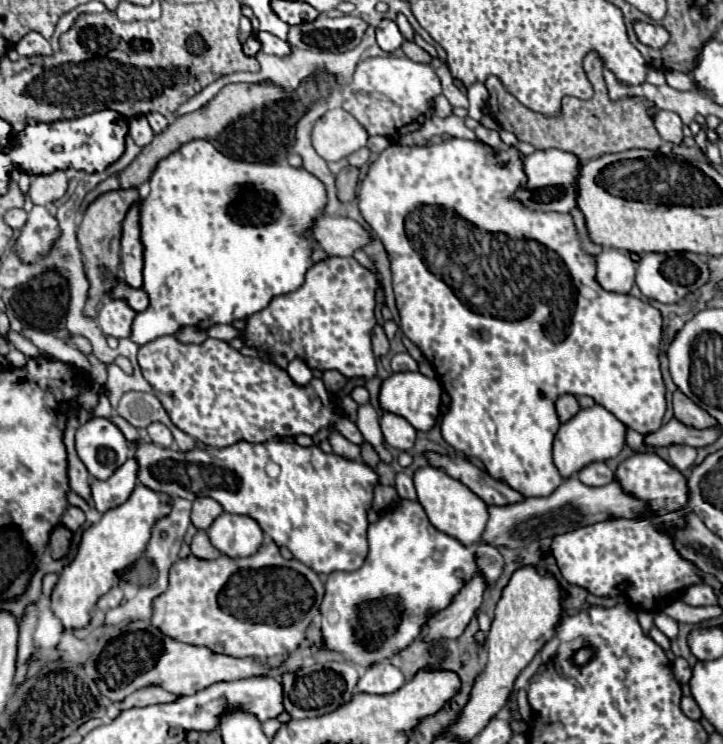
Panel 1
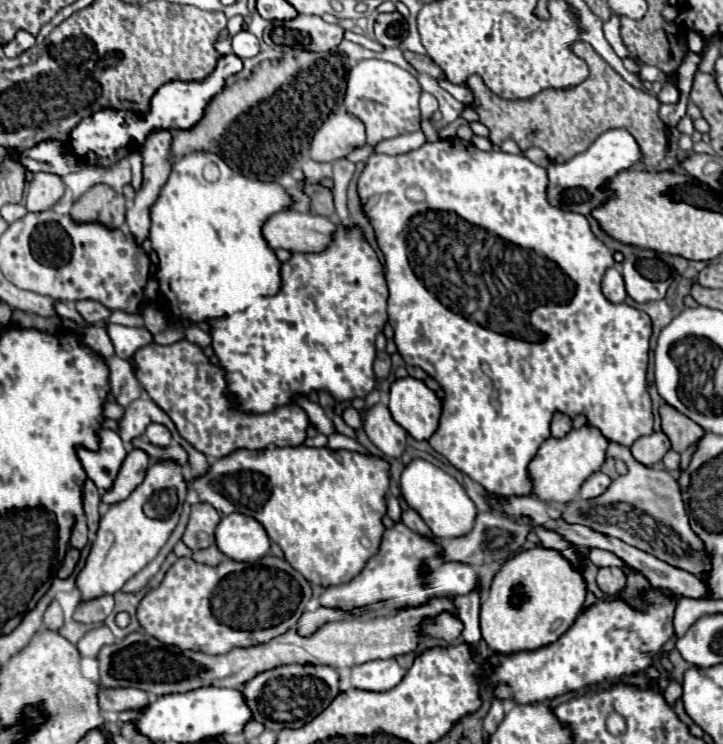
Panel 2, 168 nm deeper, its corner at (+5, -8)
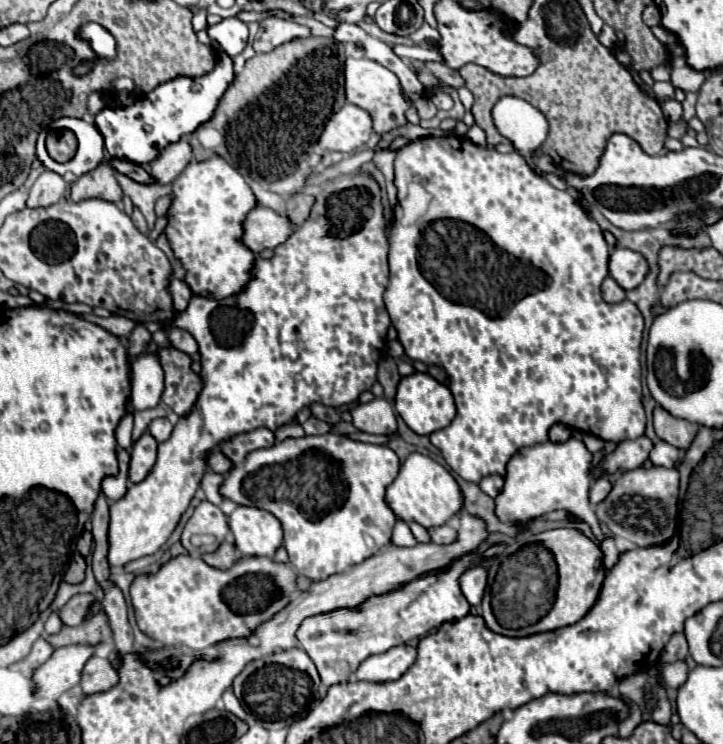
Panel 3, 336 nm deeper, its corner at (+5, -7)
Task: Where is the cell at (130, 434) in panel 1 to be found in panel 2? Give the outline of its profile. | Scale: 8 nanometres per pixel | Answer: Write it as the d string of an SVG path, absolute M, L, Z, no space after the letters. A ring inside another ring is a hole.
M134 438L134 440L132 440L132 446L138 448L138 450L144 450L152 460L158 460L158 462L170 460L170 462L176 462L176 464L180 464L180 466L186 466L186 452L184 452L184 448L178 446L178 444L176 444L176 446L170 444L170 446L166 446L166 448L158 448L158 446L152 446L150 442L144 442L144 440L140 440L140 438Z

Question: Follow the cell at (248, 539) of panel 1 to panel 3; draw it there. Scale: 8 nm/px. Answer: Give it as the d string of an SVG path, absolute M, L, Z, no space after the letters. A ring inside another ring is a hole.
M240 505L228 517L228 525L234 533L236 547L246 555L268 555L272 557L282 545L282 525L266 509Z

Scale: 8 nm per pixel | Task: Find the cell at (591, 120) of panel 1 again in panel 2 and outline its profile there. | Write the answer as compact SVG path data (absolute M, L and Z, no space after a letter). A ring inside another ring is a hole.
M576 42L572 52L588 64L590 76L570 92L546 90L534 96L534 100L502 100L480 76L468 78L466 84L474 94L472 108L478 112L480 122L488 126L490 142L502 144L512 138L522 150L536 146L542 148L552 162L566 162L570 156L584 152L602 132L624 128L634 136L642 150L642 166L648 170L656 168L666 158L668 148L668 128L658 118L658 98L626 84L608 64L604 64L590 44Z

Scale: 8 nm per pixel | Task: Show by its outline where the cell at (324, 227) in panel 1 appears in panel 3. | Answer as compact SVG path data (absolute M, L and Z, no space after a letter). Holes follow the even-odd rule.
M254 207L244 219L242 243L258 255L262 249L274 249L278 243L284 243L290 231L294 231L294 225L284 215L272 209Z

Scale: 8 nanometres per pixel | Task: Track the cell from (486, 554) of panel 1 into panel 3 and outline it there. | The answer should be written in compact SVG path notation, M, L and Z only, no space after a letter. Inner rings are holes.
M398 521L396 527L394 527L394 533L392 533L392 543L398 545L398 547L414 547L416 545L416 539L410 531L410 527L404 523L404 521Z

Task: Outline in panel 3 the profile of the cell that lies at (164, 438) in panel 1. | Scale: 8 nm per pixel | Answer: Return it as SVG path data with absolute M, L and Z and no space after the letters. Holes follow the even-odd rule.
M164 417L164 419L154 419L154 421L150 423L148 431L150 431L150 435L154 435L154 439L156 439L158 443L162 443L162 441L166 441L166 439L170 437L170 433L172 433L172 423L170 423L166 417Z

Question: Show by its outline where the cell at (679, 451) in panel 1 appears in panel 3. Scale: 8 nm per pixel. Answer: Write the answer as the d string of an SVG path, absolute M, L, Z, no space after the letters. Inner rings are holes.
M660 439L654 441L654 447L648 455L648 459L654 463L654 465L662 465L662 467L676 467L678 463L678 449L676 447L670 447L668 443L662 443Z

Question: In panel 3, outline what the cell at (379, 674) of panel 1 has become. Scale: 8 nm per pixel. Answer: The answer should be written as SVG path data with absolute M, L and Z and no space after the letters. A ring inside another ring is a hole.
M396 645L386 653L370 655L356 669L356 677L360 681L396 681L400 679L408 667L416 661L416 647L412 645Z

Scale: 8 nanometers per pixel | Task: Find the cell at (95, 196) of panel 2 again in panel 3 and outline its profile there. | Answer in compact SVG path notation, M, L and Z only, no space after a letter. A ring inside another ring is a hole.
M102 161L96 169L92 169L86 175L80 175L76 183L72 183L72 201L98 197L118 203L122 199L122 189L114 175L116 169L108 161Z

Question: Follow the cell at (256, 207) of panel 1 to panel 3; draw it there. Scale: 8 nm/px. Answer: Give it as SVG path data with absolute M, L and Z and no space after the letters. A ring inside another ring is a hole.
M218 155L202 163L192 161L172 187L174 201L168 211L170 221L166 225L166 235L186 269L186 283L192 293L214 295L214 299L238 293L250 281L254 263L254 253L242 243L242 221L256 205L252 189L242 175Z

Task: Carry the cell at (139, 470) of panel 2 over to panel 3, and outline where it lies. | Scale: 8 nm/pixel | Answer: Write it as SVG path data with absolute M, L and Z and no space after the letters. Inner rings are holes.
M144 433L132 447L132 459L130 459L130 481L138 483L142 481L150 469L156 463L156 439L150 433Z

